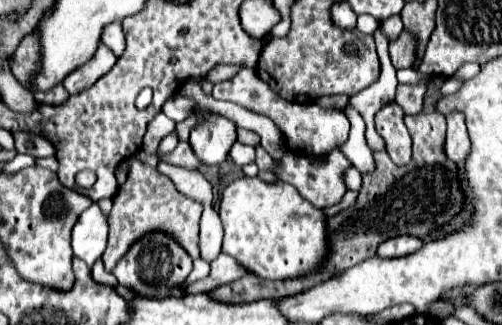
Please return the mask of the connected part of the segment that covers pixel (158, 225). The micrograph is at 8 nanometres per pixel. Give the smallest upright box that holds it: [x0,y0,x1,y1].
[102,156,202,272]

